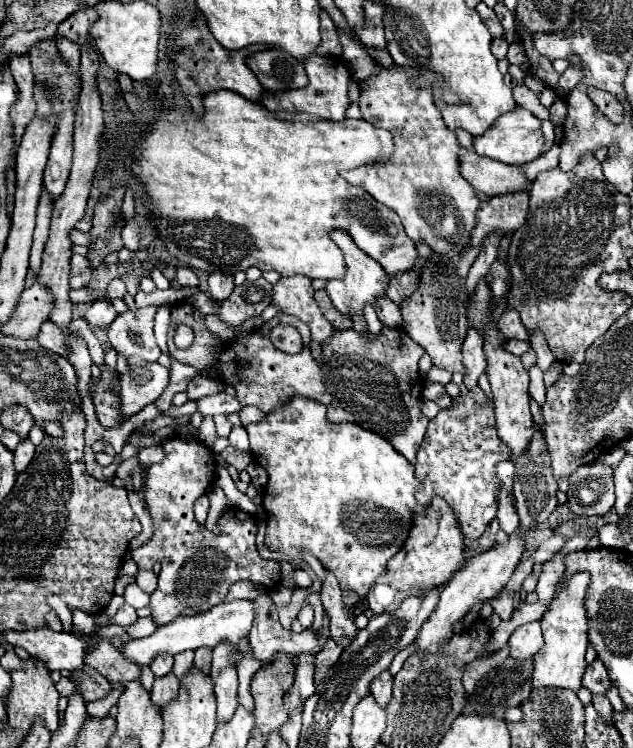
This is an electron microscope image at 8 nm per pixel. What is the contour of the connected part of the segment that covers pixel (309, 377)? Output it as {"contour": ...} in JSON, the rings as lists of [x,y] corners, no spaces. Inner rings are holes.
{"contour":[[[177,303],[171,309],[171,327],[169,327],[169,353],[181,361],[189,363],[199,371],[215,369],[219,377],[233,385],[237,399],[245,405],[255,405],[263,413],[271,413],[279,405],[287,405],[293,397],[307,397],[319,401],[327,407],[327,419],[333,425],[355,423],[367,431],[373,431],[387,439],[395,451],[399,451],[409,463],[415,463],[417,447],[421,445],[429,419],[421,413],[421,375],[417,361],[425,353],[423,347],[417,347],[403,329],[385,327],[373,343],[357,333],[355,329],[335,331],[323,343],[323,359],[315,361],[311,357],[309,345],[303,347],[297,355],[287,355],[273,347],[269,337],[269,325],[253,331],[245,345],[237,341],[225,343],[221,353],[209,351],[211,331],[203,325],[203,315],[187,303]],[[177,325],[189,325],[195,333],[193,347],[181,351],[173,343],[173,333]]]}

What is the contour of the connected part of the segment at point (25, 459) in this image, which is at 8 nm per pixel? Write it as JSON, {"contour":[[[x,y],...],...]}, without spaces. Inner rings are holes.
{"contour":[[[25,439],[25,441],[21,441],[17,445],[17,449],[13,451],[13,455],[15,455],[15,471],[21,473],[31,463],[31,459],[35,455],[35,445],[29,439]]]}

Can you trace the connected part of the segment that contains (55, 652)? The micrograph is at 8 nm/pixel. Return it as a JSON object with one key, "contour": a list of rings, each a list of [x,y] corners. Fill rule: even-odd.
{"contour":[[[41,627],[41,629],[29,629],[29,631],[7,631],[5,633],[5,641],[17,647],[23,647],[25,651],[29,651],[29,655],[37,661],[41,661],[49,671],[63,671],[67,669],[69,673],[79,671],[81,667],[85,667],[85,649],[89,647],[89,643],[85,643],[83,639],[79,639],[73,633],[57,633],[49,627]]]}

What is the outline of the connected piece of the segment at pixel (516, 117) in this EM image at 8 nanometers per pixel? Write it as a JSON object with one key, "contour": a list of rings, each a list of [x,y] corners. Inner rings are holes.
{"contour":[[[517,105],[513,111],[501,115],[483,135],[475,137],[477,155],[491,157],[491,159],[497,159],[497,161],[507,163],[507,165],[529,163],[529,161],[533,161],[533,159],[537,159],[541,155],[543,147],[545,147],[545,137],[539,131],[537,117],[531,111],[523,109],[521,105]]]}

